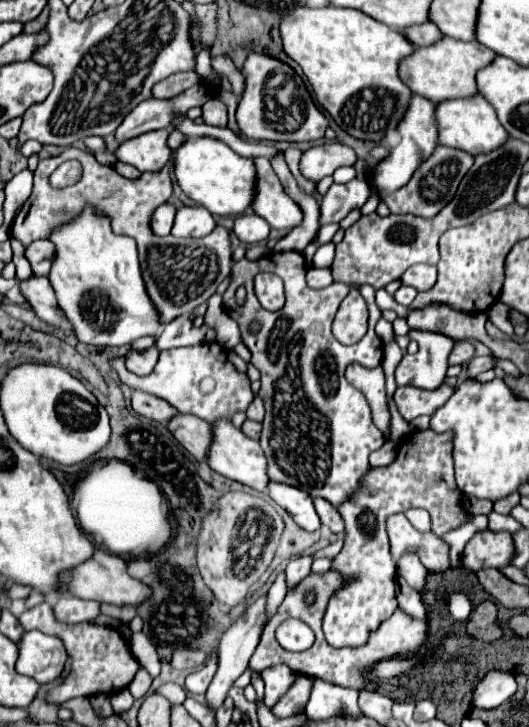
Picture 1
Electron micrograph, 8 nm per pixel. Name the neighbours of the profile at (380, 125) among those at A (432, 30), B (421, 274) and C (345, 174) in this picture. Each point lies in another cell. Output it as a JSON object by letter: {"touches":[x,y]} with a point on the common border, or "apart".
{"A":{"touches":[409,39]},"B":"apart","C":"apart"}

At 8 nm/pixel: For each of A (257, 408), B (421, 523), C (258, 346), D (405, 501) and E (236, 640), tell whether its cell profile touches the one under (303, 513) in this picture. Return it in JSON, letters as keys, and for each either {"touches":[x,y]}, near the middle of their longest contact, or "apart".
{"A":"apart","B":"apart","C":{"touches":[293,486]},"D":"apart","E":"apart"}

